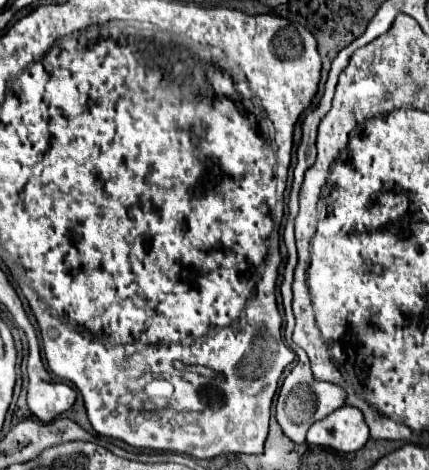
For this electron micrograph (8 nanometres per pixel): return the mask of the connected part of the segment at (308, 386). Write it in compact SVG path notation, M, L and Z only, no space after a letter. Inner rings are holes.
M294 343L290 347L298 355L298 363L286 375L286 379L284 379L282 387L280 387L280 395L278 395L278 401L276 401L276 419L278 419L280 427L282 427L282 431L294 443L304 443L306 431L314 421L320 421L322 417L330 415L334 409L340 409L346 403L346 391L340 385L326 383L326 381L316 381L312 371L310 371L308 355Z

